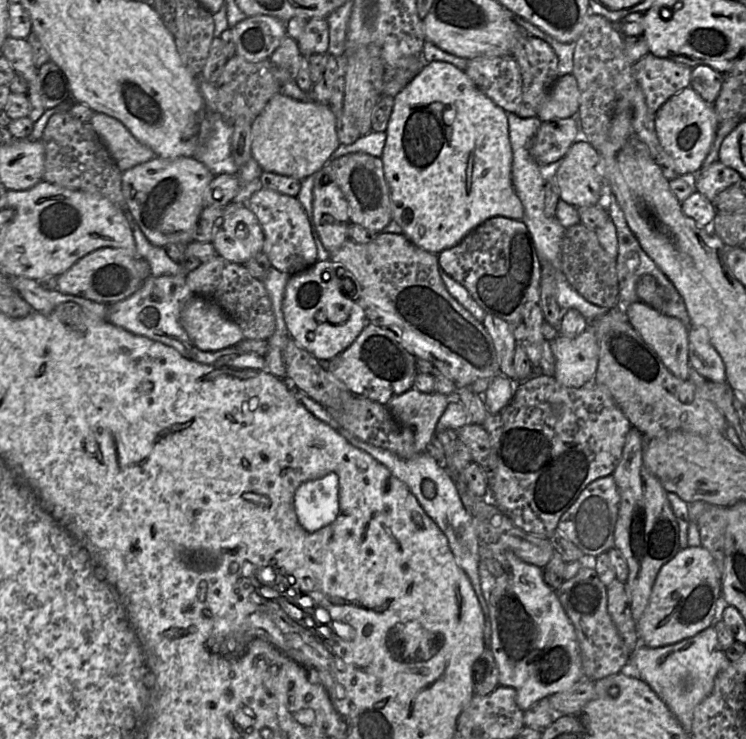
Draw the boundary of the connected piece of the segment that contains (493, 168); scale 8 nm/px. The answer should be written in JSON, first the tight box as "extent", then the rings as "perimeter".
{"extent":[381,62,524,254],"perimeter":[[[447,62],[427,63],[422,71],[394,97],[394,108],[385,132],[387,138],[381,159],[390,191],[392,219],[401,226],[404,236],[414,245],[425,251],[439,254],[457,245],[469,232],[492,217],[523,219],[524,207],[512,183],[512,150],[507,113],[481,92],[464,71]]]}

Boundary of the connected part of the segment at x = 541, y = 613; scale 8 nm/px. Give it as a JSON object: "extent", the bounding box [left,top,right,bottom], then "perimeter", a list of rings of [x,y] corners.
{"extent":[480,543,584,712],"perimeter":[[[480,543],[480,586],[491,620],[491,650],[498,668],[498,683],[516,691],[517,706],[524,712],[541,699],[565,691],[584,679],[574,627],[556,591],[544,581],[543,569],[518,558],[503,544]]]}

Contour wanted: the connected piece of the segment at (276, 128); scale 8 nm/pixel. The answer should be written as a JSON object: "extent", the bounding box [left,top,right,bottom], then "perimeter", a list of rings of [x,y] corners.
{"extent":[251,94,341,182],"perimeter":[[[277,94],[251,124],[252,157],[262,171],[292,177],[302,182],[320,171],[341,145],[336,125],[337,117],[328,104],[297,101]]]}

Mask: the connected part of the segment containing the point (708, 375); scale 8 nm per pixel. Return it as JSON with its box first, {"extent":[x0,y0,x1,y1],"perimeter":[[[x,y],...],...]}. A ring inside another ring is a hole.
{"extent":[688,326,725,382],"perimeter":[[[691,326],[688,333],[689,363],[706,379],[725,382],[725,365],[703,327]]]}

